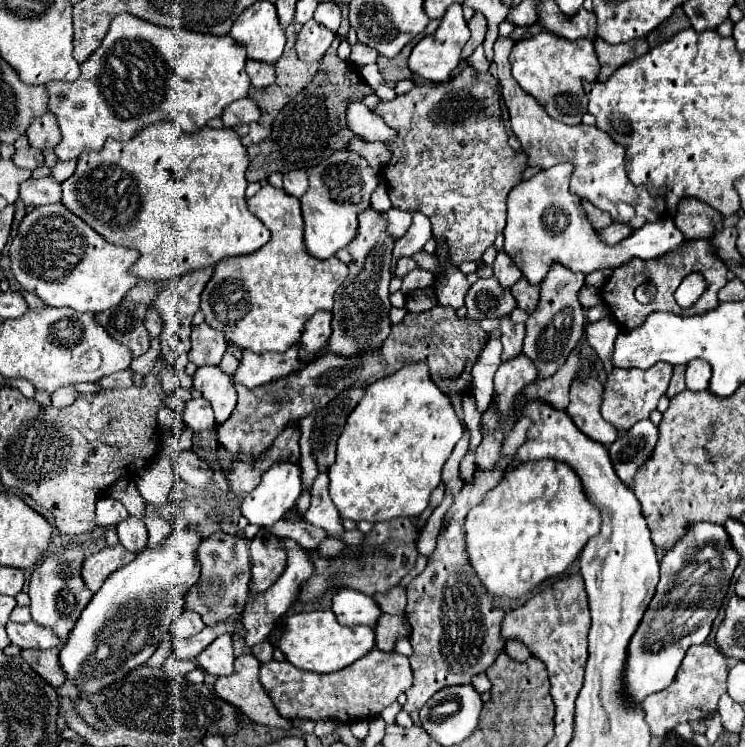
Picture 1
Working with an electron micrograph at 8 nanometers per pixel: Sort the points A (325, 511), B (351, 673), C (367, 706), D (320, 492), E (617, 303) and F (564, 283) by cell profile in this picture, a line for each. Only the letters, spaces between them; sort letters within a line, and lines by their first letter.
A D
B C
E
F

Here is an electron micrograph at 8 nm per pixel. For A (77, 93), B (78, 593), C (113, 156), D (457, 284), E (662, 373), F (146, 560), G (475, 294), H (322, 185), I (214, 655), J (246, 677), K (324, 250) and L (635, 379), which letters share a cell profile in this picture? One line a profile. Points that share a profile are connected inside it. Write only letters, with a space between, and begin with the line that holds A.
A
B
C
D
E L
F
G
H K
I
J

